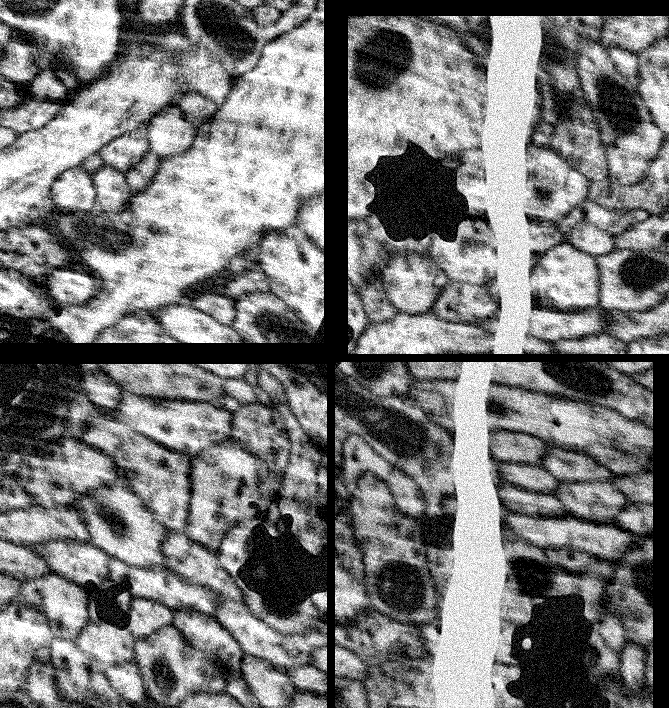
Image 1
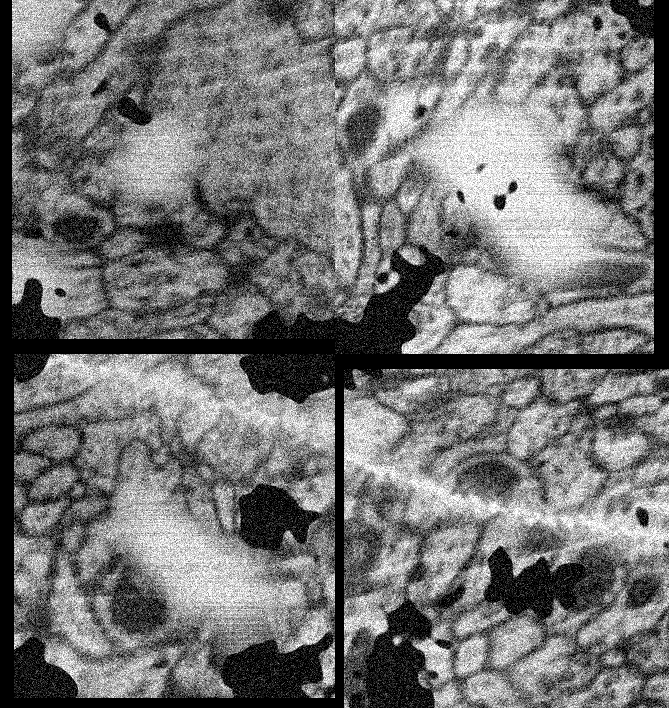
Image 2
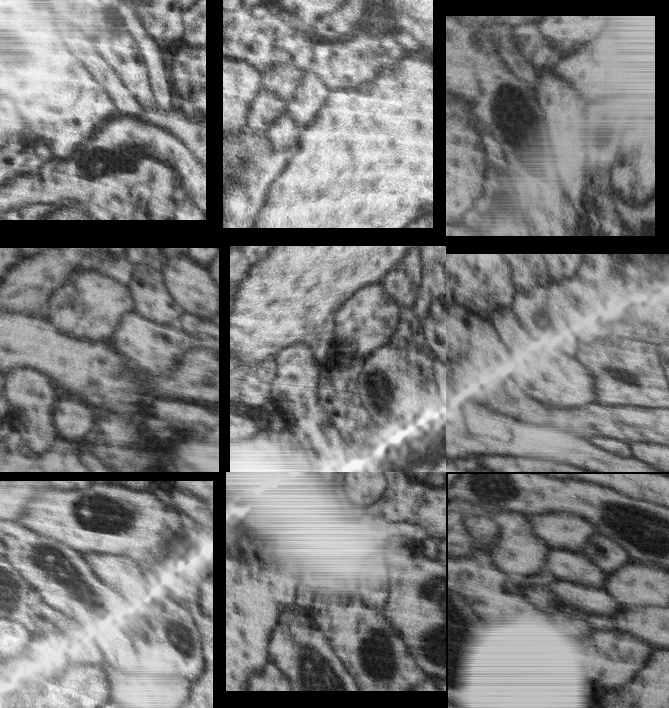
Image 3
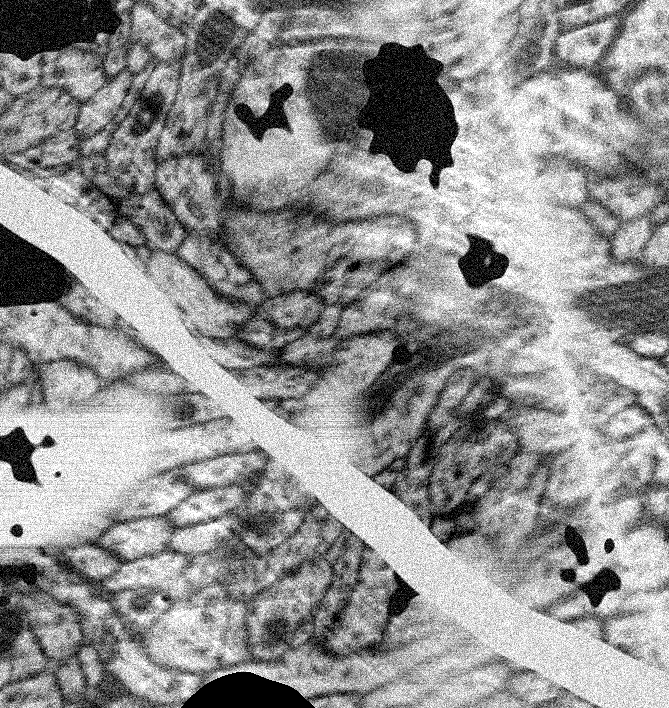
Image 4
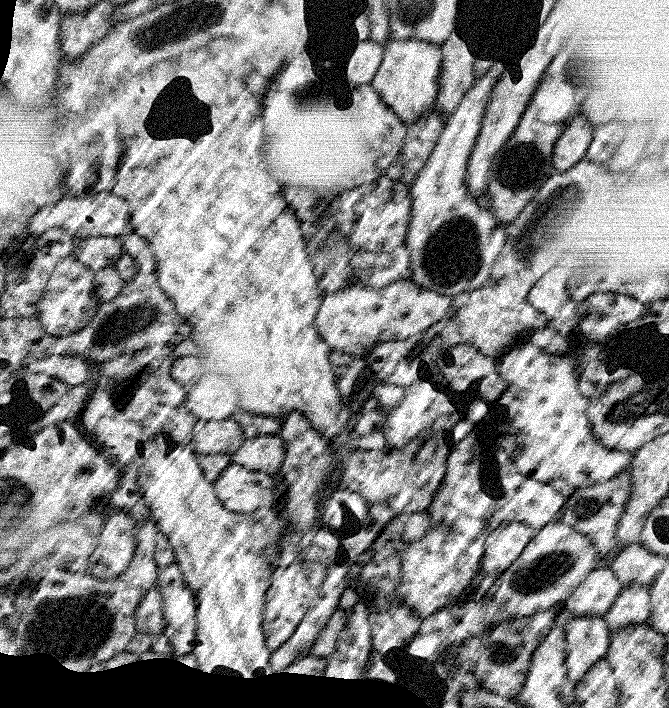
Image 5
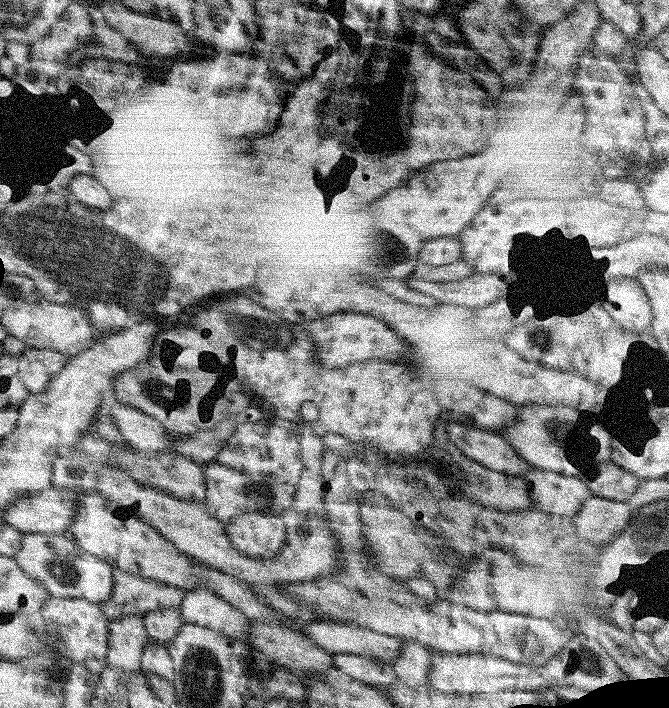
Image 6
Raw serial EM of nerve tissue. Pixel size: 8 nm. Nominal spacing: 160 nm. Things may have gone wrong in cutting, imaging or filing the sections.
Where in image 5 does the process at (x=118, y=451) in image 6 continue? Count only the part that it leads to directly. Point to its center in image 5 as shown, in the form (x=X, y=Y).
(x=520, y=497)

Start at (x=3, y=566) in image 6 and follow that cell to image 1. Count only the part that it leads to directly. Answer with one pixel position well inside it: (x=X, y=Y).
(x=22, y=562)

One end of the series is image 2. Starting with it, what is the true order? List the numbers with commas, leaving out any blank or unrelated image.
2, 3, 5, 1, 4, 6

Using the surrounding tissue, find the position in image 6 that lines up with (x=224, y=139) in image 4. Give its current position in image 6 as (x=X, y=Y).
(x=502, y=111)

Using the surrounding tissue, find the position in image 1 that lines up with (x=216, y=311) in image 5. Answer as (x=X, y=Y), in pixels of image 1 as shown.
(x=261, y=115)

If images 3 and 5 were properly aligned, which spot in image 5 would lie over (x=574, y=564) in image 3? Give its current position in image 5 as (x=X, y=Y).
(x=610, y=123)

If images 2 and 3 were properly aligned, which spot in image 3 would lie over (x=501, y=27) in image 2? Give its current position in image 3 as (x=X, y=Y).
(x=124, y=50)

